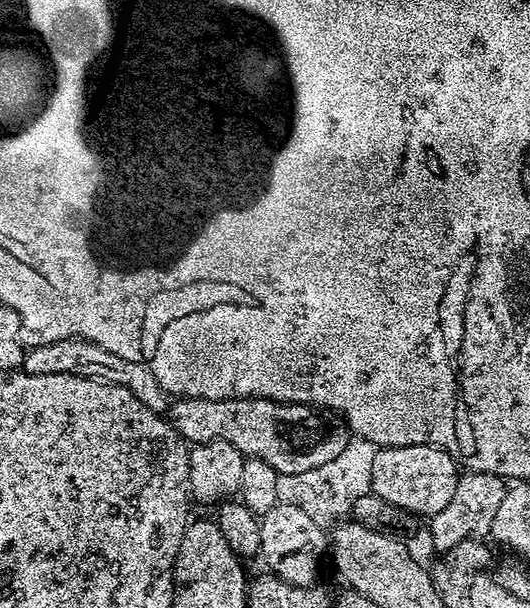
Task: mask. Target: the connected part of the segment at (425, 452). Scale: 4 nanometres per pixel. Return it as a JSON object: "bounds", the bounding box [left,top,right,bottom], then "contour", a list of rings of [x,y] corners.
{"bounds":[371,443,459,517],"contour":[[[427,443],[410,447],[382,447],[372,462],[371,477],[372,494],[383,497],[383,501],[391,501],[391,505],[399,505],[399,509],[415,516],[432,517],[447,506],[447,501],[451,501],[459,478],[459,467],[446,451],[430,447]]]}

